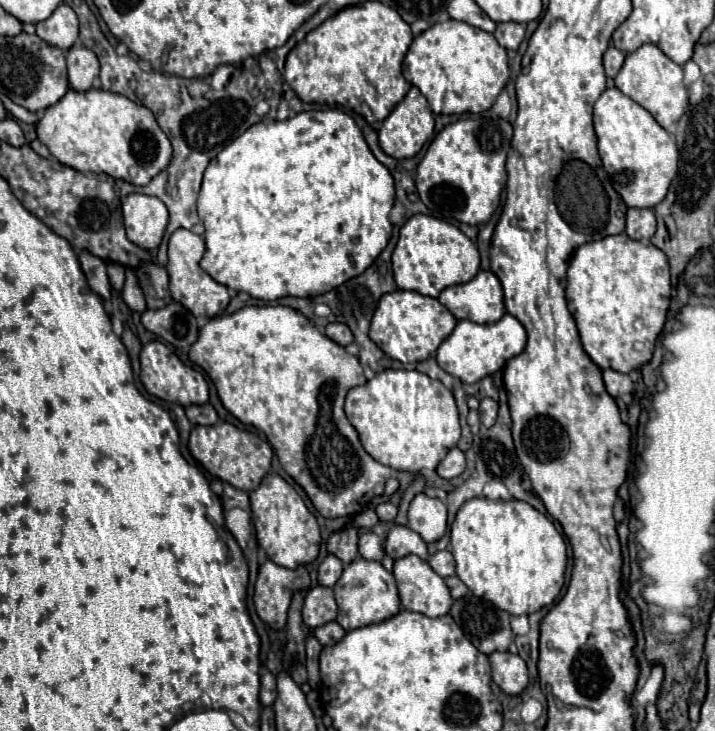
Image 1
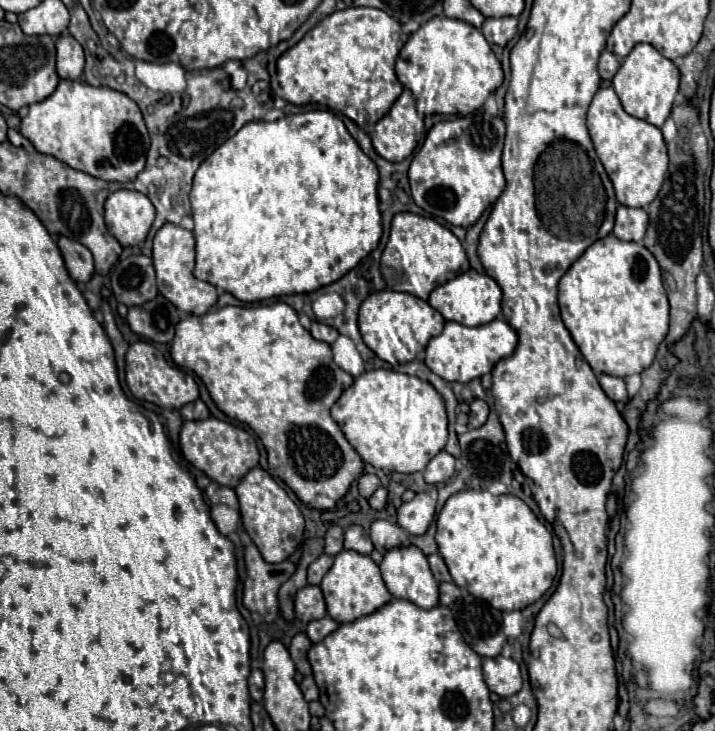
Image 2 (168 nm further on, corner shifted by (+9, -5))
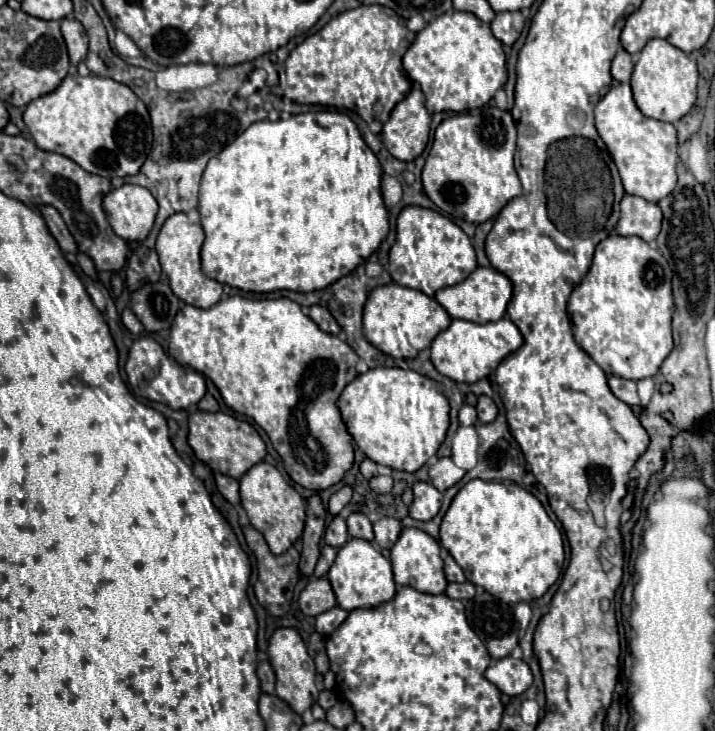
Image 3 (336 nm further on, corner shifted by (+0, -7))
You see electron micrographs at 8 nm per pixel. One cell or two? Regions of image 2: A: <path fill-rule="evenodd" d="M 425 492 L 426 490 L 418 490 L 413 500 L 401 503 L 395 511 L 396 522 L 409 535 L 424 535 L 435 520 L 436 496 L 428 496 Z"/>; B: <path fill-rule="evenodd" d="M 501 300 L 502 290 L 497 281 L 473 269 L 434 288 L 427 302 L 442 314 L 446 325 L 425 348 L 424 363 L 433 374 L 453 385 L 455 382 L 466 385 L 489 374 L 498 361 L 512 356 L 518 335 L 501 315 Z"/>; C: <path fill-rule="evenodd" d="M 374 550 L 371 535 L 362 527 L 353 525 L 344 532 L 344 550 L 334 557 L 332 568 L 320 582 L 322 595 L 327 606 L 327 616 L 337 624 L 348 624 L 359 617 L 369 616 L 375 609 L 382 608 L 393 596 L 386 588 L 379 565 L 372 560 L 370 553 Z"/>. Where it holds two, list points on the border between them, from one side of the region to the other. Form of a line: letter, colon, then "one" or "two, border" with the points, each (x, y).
A: one
B: two, border (501, 316), (495, 317), (487, 323), (475, 326), (465, 325), (457, 321), (446, 321)
C: two, border (344, 549), (353, 549), (369, 556)

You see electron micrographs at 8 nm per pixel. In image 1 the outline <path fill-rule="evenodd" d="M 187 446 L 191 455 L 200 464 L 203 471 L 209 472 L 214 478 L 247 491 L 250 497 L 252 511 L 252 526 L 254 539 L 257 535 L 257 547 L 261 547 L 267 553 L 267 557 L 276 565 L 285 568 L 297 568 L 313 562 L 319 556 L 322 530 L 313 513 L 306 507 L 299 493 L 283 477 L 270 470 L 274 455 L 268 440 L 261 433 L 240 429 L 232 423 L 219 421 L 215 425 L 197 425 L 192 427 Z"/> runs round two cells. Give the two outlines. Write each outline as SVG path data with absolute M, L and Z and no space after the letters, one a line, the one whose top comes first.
M226 421L209 426L193 426L187 446L203 471L243 491L253 491L260 485L263 477L271 472L274 449L259 431L254 433L247 427L240 429Z
M269 472L260 485L248 492L252 511L254 539L257 535L257 547L267 553L267 557L276 565L285 568L297 568L313 562L319 556L322 530L313 513L306 507L299 493L283 477Z

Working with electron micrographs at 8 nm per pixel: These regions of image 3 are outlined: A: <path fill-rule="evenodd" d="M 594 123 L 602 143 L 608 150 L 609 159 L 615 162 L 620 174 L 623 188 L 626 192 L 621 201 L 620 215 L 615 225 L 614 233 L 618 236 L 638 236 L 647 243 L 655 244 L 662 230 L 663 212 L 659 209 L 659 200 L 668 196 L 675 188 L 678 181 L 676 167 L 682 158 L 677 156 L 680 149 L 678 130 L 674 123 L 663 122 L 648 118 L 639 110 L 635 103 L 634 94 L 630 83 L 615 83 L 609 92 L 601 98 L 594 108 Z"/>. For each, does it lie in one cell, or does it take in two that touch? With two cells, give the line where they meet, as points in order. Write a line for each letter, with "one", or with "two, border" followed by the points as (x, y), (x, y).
A: two, border (625, 193), (638, 195), (657, 203)

